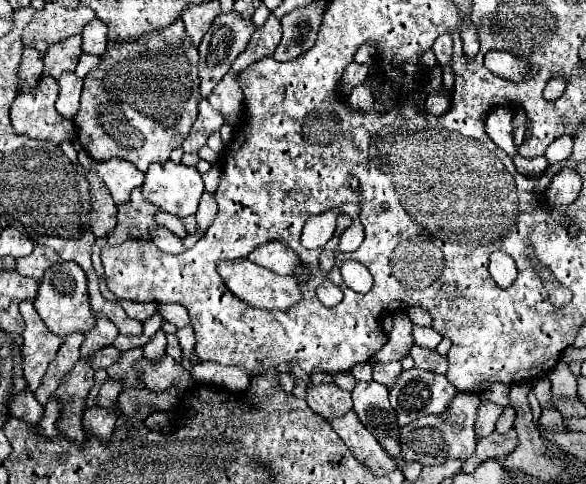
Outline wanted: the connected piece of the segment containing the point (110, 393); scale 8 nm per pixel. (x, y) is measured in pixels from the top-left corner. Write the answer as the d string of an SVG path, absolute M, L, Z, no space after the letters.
M109 378L109 380L103 384L103 390L99 392L99 402L97 402L97 406L103 406L103 408L113 406L115 400L117 400L117 396L119 396L119 392L121 392L119 380Z

